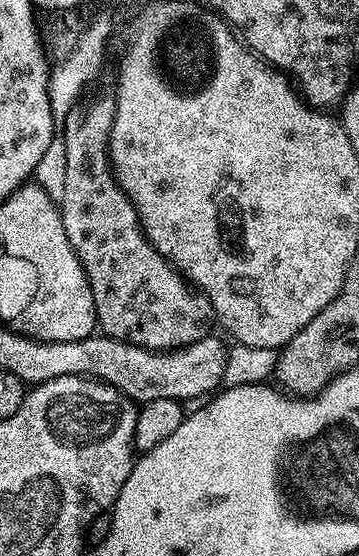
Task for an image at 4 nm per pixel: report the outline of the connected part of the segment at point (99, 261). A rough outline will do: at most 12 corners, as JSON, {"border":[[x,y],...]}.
{"border":[[111,96],[63,136],[66,239],[97,326],[143,349],[213,332],[206,294],[148,241],[108,136]]}

